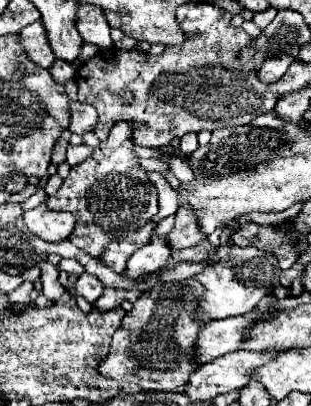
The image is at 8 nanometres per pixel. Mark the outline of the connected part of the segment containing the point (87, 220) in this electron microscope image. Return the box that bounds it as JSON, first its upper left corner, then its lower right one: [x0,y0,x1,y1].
[48,121,158,257]

